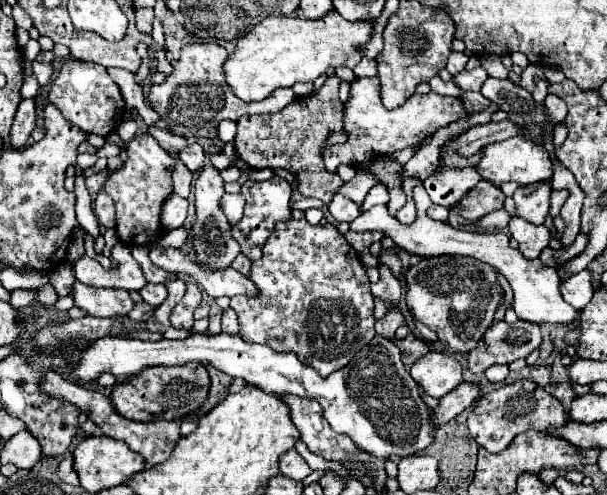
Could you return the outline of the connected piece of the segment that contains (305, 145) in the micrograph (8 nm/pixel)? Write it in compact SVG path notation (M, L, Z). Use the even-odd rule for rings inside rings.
M331 76L321 90L311 96L297 98L277 114L255 114L241 116L237 120L235 148L239 158L255 170L261 168L285 168L299 176L299 192L331 202L333 192L343 184L335 174L329 174L323 166L321 144L327 140L327 132L343 130L341 126L341 100L339 100L339 78Z

